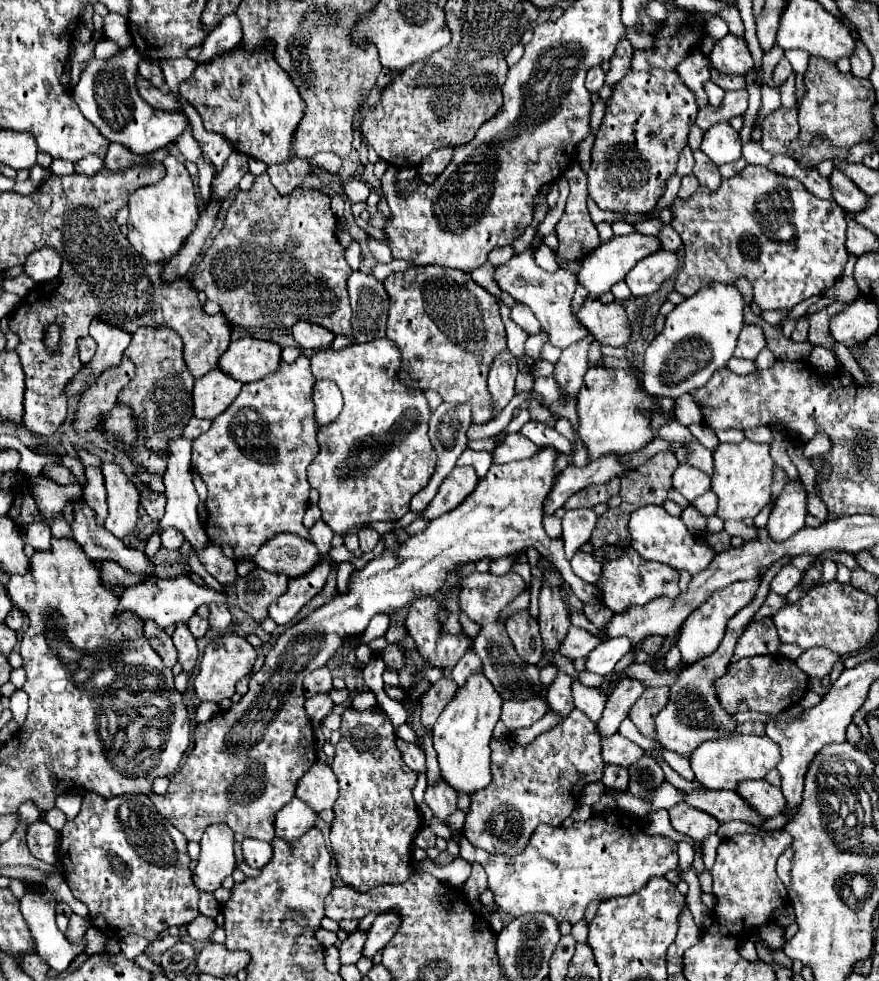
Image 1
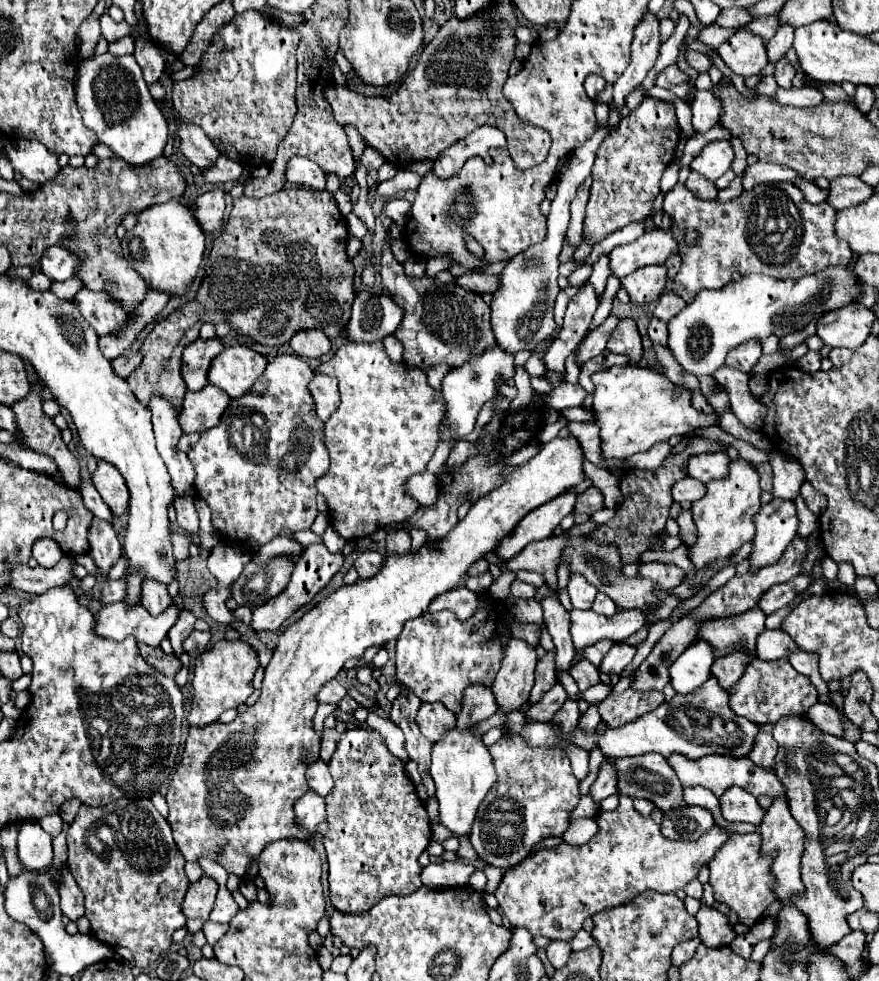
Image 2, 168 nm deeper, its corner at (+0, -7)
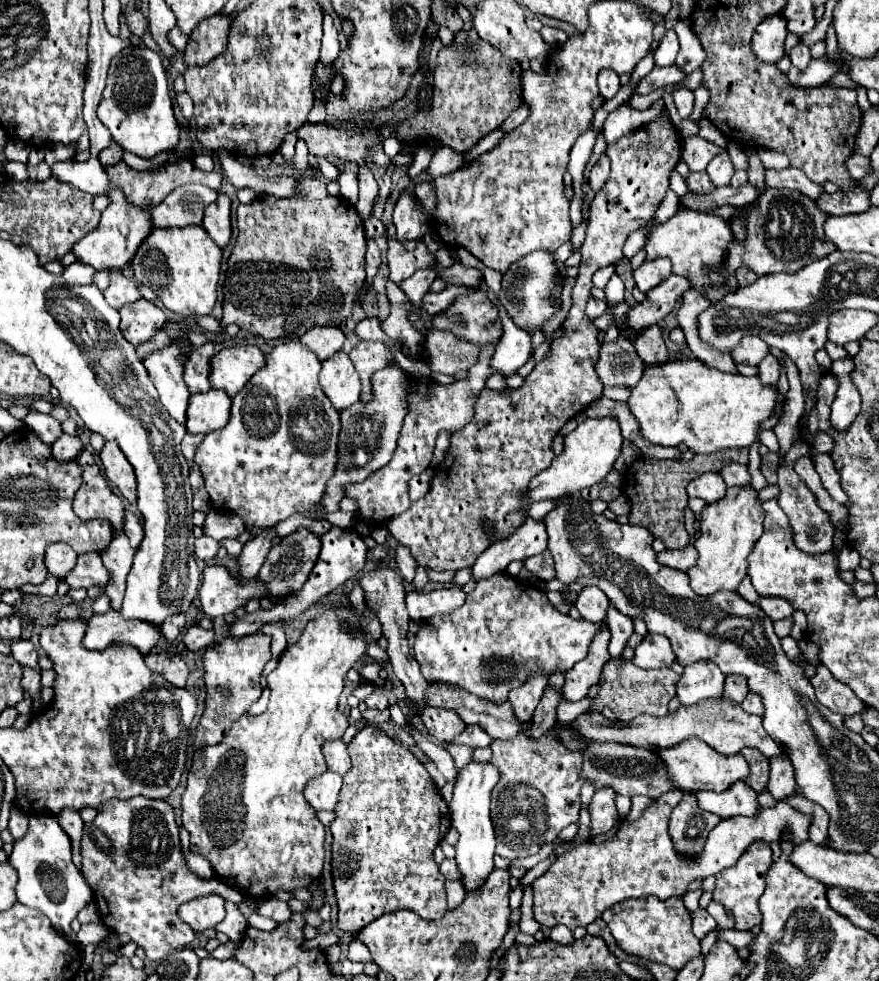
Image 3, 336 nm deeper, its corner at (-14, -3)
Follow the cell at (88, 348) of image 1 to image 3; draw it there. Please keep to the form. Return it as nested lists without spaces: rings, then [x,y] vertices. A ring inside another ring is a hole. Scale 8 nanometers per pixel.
[[[146,299],[124,305],[120,317],[120,331],[134,347],[150,341],[166,323],[166,313]]]

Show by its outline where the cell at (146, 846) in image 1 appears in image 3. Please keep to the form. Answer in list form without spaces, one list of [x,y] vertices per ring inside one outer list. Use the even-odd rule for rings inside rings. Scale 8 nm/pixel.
[[[132,797],[102,803],[96,819],[84,825],[82,875],[94,891],[94,901],[106,929],[116,935],[128,935],[136,945],[144,947],[150,961],[158,961],[194,941],[194,929],[178,915],[182,903],[206,893],[219,894],[236,905],[242,901],[242,893],[232,885],[202,879],[188,869],[174,809],[162,799]]]

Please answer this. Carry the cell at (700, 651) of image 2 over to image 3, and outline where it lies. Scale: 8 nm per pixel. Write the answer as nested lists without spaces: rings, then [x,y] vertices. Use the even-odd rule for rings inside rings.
[[[696,661],[684,667],[678,681],[680,705],[694,705],[704,699],[714,699],[722,695],[724,673],[712,661]]]

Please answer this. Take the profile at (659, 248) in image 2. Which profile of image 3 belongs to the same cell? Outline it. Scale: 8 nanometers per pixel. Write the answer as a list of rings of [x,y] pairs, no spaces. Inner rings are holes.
[[[678,209],[678,213],[674,217],[670,217],[666,223],[660,223],[656,227],[652,227],[648,241],[646,241],[646,261],[654,261],[660,257],[668,257],[672,261],[672,271],[684,277],[690,277],[692,287],[700,289],[700,293],[706,293],[706,297],[710,297],[710,301],[720,301],[726,291],[736,289],[738,281],[734,277],[730,277],[728,289],[718,289],[718,287],[708,287],[708,277],[702,273],[704,267],[712,267],[712,269],[720,269],[724,255],[726,255],[726,245],[732,239],[732,231],[728,227],[728,221],[724,221],[722,217],[714,217],[714,215],[706,215],[706,213],[698,213],[692,209]]]

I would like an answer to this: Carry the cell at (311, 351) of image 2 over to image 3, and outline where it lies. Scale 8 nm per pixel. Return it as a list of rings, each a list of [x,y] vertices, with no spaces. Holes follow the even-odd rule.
[[[326,325],[326,327],[312,327],[312,329],[308,329],[300,337],[300,341],[310,351],[314,351],[320,361],[324,361],[324,359],[332,357],[334,353],[342,351],[344,333],[340,331],[340,327],[330,327],[330,325]]]

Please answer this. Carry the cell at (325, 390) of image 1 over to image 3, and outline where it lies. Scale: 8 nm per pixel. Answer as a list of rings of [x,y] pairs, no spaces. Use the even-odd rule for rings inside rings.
[[[344,351],[334,353],[322,363],[320,385],[336,411],[344,411],[358,401],[360,379]]]

